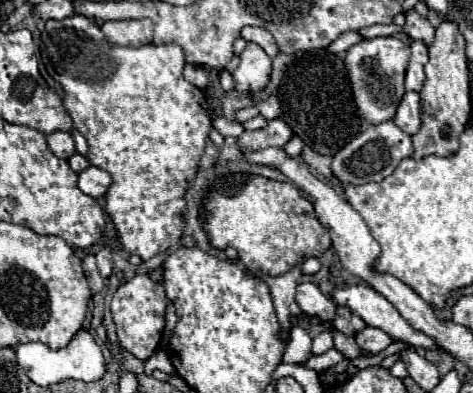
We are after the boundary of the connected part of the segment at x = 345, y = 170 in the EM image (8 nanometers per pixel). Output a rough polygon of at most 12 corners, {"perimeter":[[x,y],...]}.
{"perimeter":[[392,120],[368,126],[332,160],[348,184],[382,182],[412,156]]}

